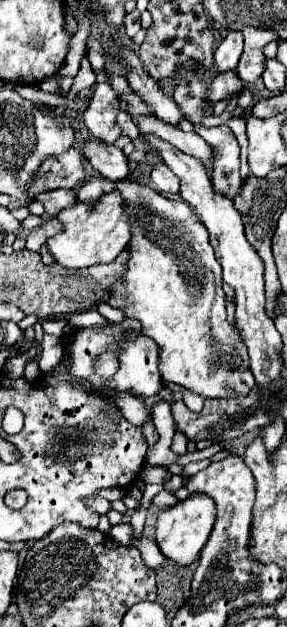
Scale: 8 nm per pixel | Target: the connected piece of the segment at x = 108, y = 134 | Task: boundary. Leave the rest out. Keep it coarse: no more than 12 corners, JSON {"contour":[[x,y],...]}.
{"contour":[[95,84],[83,114],[93,138],[115,144],[121,128],[117,92]]}

